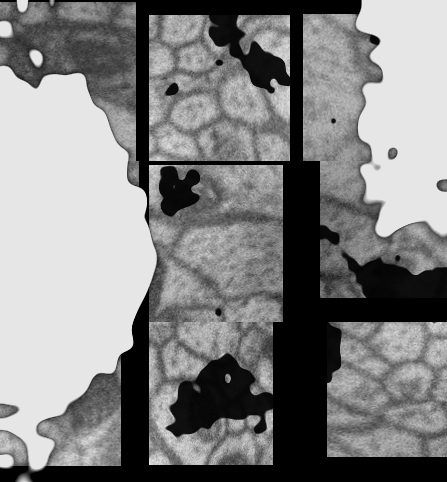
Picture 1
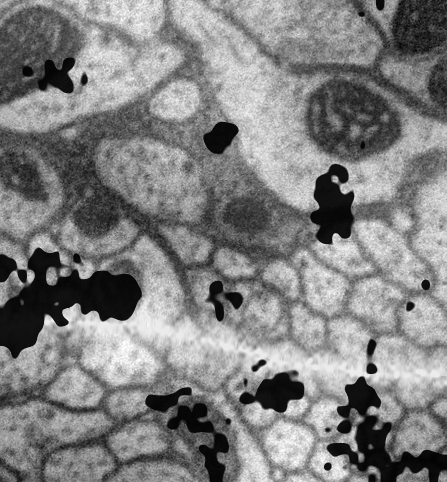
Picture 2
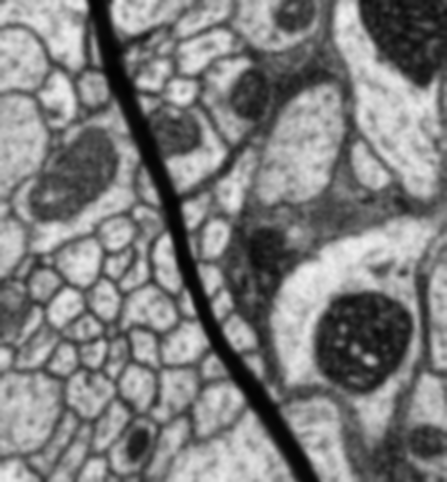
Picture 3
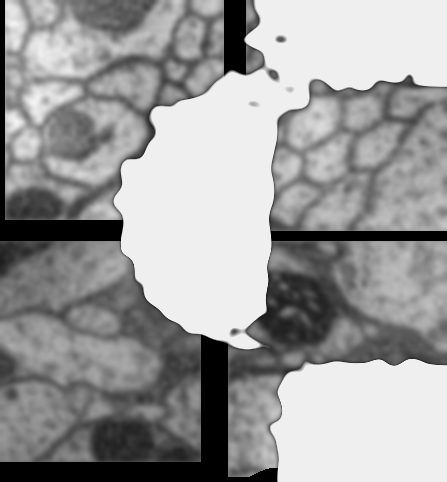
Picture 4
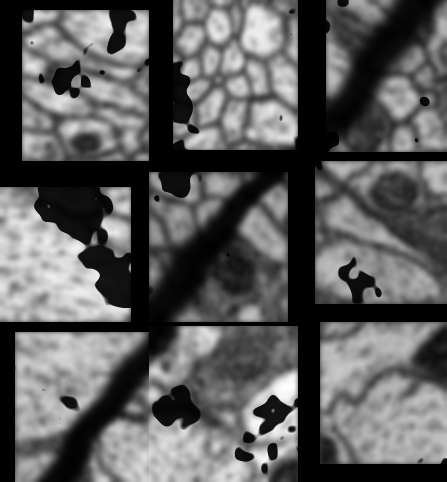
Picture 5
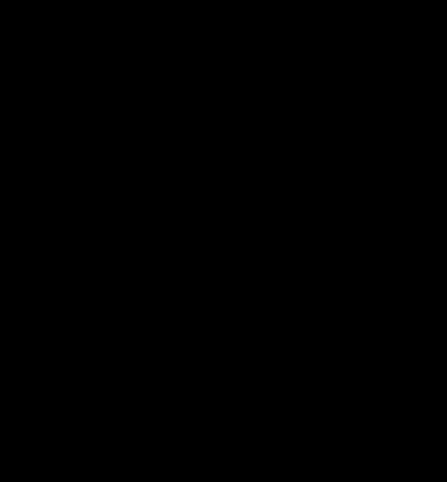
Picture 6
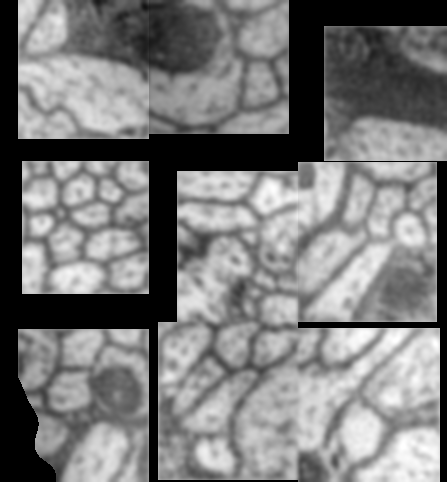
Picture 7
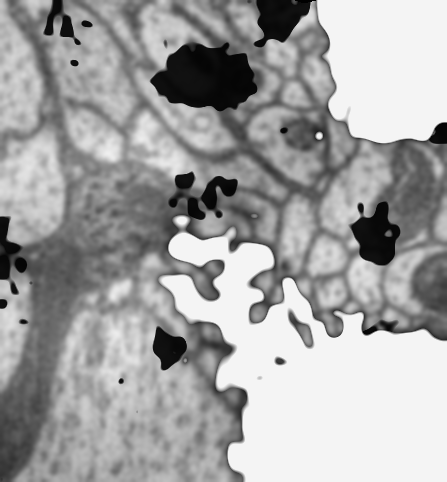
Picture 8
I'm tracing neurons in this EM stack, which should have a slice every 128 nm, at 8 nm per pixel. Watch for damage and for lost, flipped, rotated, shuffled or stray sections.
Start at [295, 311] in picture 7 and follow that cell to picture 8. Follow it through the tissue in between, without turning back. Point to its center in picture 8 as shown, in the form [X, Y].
[316, 71]

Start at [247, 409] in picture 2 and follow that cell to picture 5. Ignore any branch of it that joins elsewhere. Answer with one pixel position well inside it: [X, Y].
[286, 80]

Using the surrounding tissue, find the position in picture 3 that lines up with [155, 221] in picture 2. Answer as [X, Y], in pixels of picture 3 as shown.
[241, 161]

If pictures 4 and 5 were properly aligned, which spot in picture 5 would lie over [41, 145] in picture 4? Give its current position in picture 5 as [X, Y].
[386, 141]

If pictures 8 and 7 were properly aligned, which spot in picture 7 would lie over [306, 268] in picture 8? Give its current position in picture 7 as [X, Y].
[275, 110]

